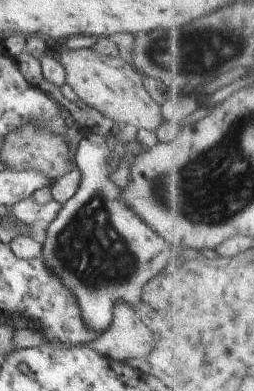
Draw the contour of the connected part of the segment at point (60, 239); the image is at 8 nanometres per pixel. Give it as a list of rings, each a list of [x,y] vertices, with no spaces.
[[[162,121],[151,137],[139,137],[122,143],[115,137],[86,134],[77,145],[73,163],[82,176],[80,185],[73,196],[60,206],[40,242],[45,267],[49,267],[49,271],[57,275],[59,283],[73,293],[77,299],[79,317],[89,331],[99,331],[101,334],[111,325],[111,309],[119,299],[135,309],[145,283],[153,275],[167,269],[173,261],[177,265],[181,257],[179,247],[177,251],[171,251],[163,239],[145,227],[131,207],[121,203],[124,191],[111,183],[109,175],[115,173],[123,159],[131,161],[145,151],[151,142],[167,142],[171,137],[179,140],[185,128],[180,121]]]

